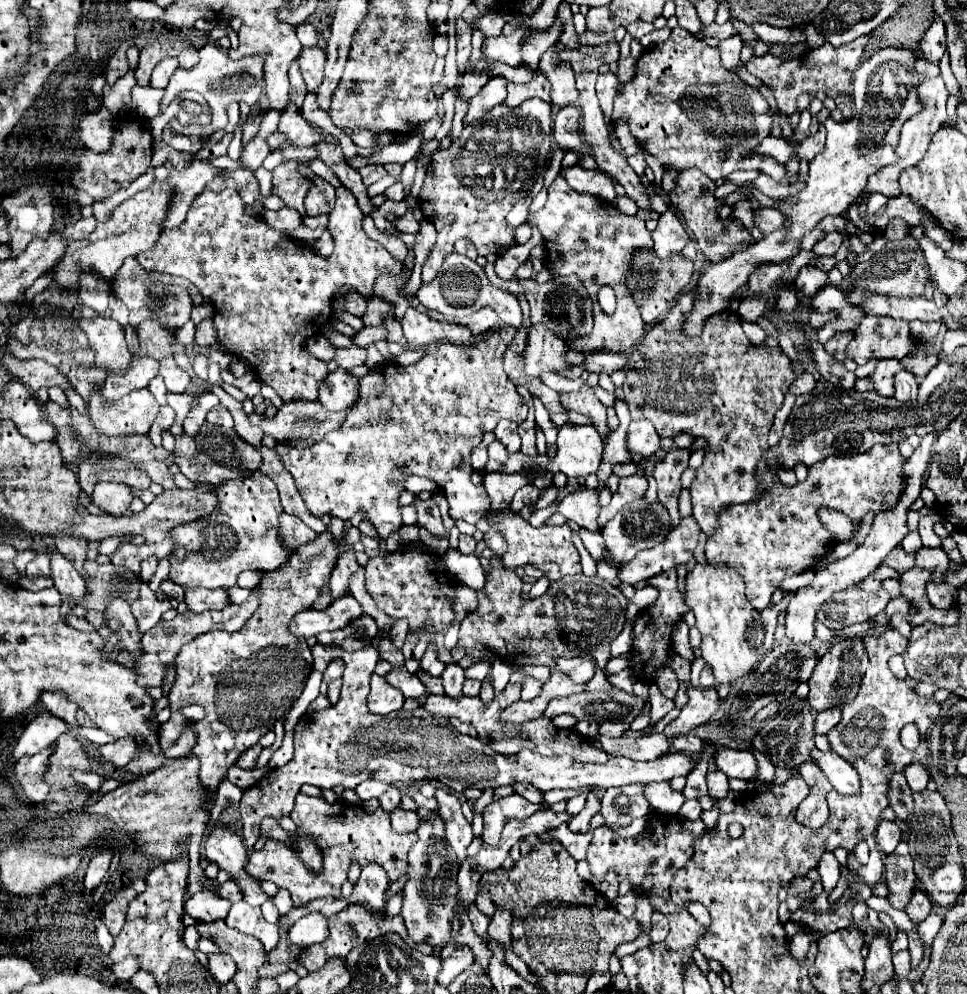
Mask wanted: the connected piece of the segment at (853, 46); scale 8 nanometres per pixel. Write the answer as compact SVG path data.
M865 34L839 48L825 42L821 48L809 50L805 56L799 56L793 60L779 60L773 54L767 54L761 58L751 58L747 62L747 70L753 76L757 76L759 80L763 80L767 86L771 86L775 100L779 104L779 110L785 112L787 116L795 112L795 102L797 102L799 94L825 92L829 98L833 98L837 102L837 108L841 108L849 118L851 116L851 78L853 78L853 72L861 64L861 56L863 56L863 50L867 48L869 40L871 40L871 34Z

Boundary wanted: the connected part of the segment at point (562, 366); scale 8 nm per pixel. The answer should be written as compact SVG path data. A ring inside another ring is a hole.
M543 324L531 326L529 344L523 352L525 356L525 372L531 378L541 378L545 372L561 374L563 370L569 370L571 364L565 360L567 344L563 338L553 336Z

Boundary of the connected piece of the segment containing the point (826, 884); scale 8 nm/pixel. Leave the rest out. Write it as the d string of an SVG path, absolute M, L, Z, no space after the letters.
M825 852L817 868L824 891L830 893L837 885L841 875L840 863L832 852Z

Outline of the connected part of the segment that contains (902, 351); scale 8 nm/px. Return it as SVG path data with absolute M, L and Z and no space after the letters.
M867 316L855 328L855 336L847 346L847 358L863 366L871 358L903 358L913 350L909 326L897 326L887 316Z

